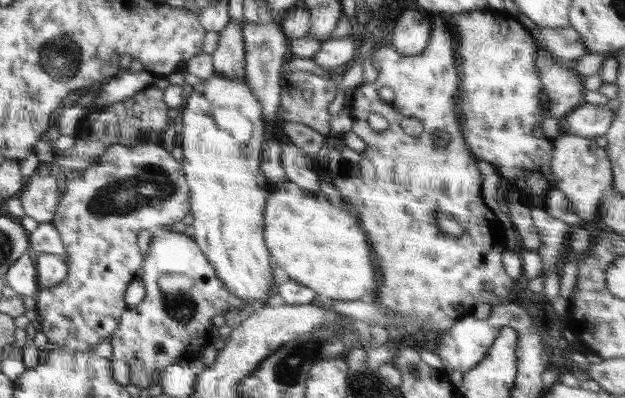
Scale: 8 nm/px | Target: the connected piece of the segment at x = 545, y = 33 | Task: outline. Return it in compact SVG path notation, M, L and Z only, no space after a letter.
M571 26L556 29L536 27L529 28L529 32L537 48L548 50L560 65L572 65L573 62L589 53L580 34Z

